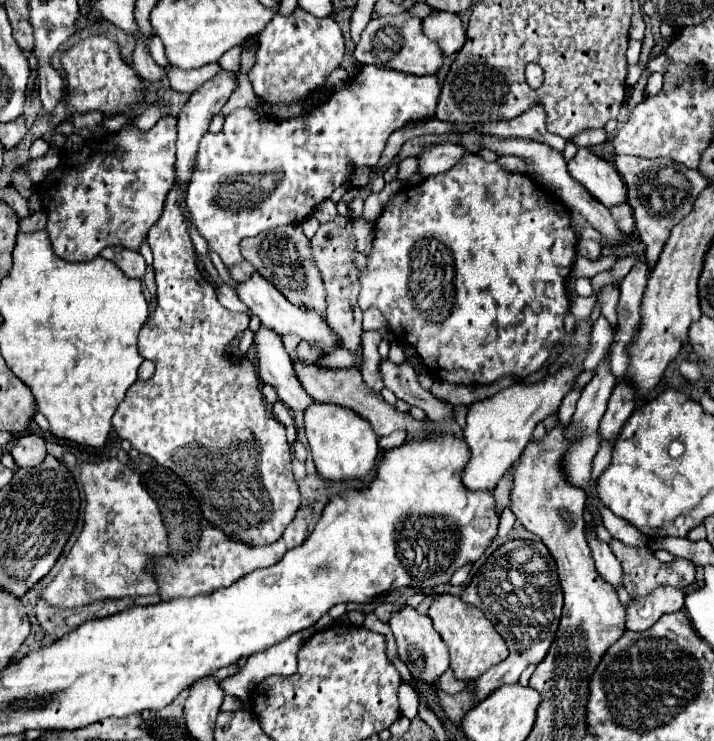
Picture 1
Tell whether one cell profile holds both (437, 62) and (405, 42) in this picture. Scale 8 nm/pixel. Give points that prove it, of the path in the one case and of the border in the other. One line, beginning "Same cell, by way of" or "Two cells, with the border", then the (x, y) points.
Same cell, by way of (418, 43)

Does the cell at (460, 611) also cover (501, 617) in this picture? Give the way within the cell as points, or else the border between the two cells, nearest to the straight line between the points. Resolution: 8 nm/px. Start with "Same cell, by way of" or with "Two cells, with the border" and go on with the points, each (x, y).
Two cells, with the border (460, 597), (463, 602), (479, 608), (493, 623), (495, 630), (505, 639), (509, 647), (508, 656), (506, 657)

